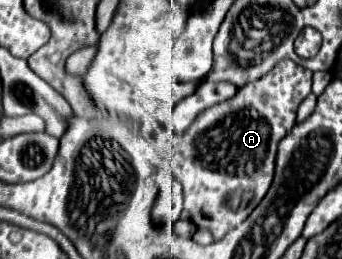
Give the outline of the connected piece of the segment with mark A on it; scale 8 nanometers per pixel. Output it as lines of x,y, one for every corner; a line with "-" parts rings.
279,61
267,75
237,89
237,93
197,115
181,135
171,135
171,147
167,151
169,171
179,179
183,187
183,211
191,213
191,221
197,227
211,231
213,239
221,239
227,231
247,219
247,215
265,197
269,183
273,181
277,143
295,125
299,103
311,93
311,71
305,71
293,61

